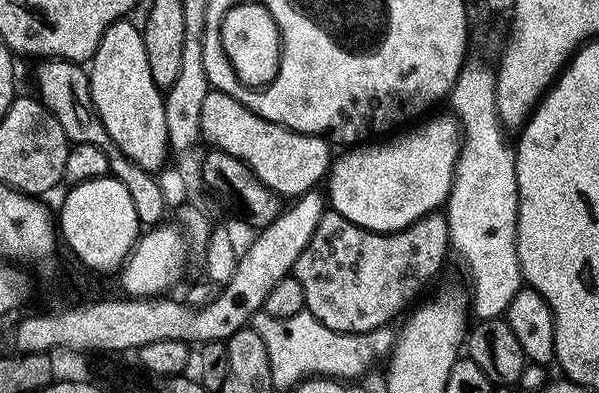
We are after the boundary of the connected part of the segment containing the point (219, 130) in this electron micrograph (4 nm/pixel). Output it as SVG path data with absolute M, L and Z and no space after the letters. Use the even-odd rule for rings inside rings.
M210 89L208 96L203 100L203 112L199 116L199 124L201 125L201 138L204 141L209 141L210 147L243 160L243 164L247 164L251 168L251 172L255 172L255 176L259 176L259 180L263 180L263 184L267 184L267 188L271 188L276 194L280 194L286 199L296 199L308 190L314 189L318 185L317 181L320 178L322 181L329 173L331 165L329 149L331 146L324 137L288 130L285 126L275 124L271 120L251 112L246 106L239 104L239 100L218 90Z

